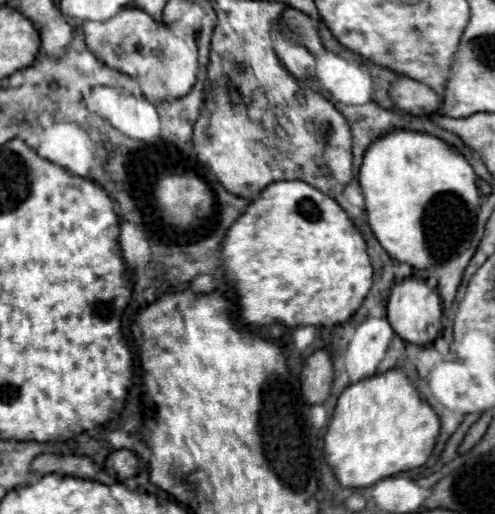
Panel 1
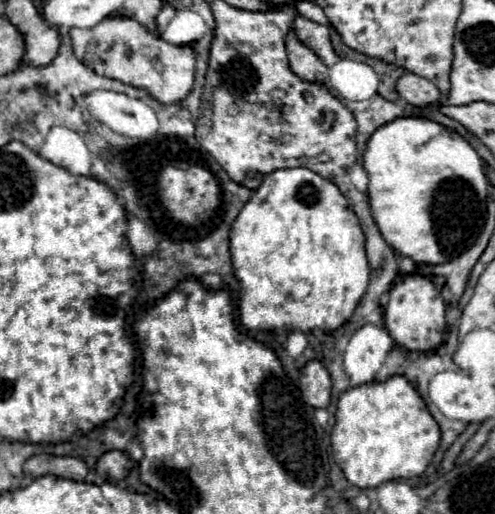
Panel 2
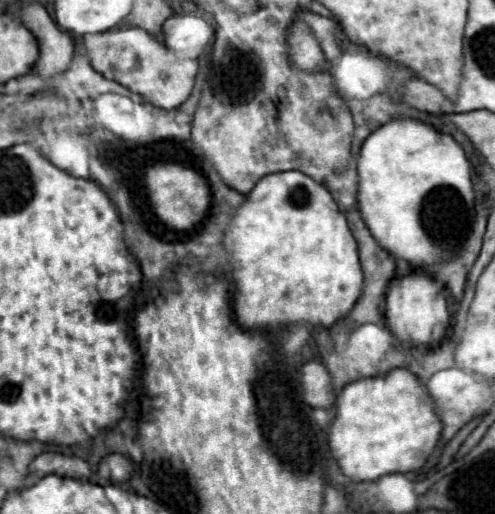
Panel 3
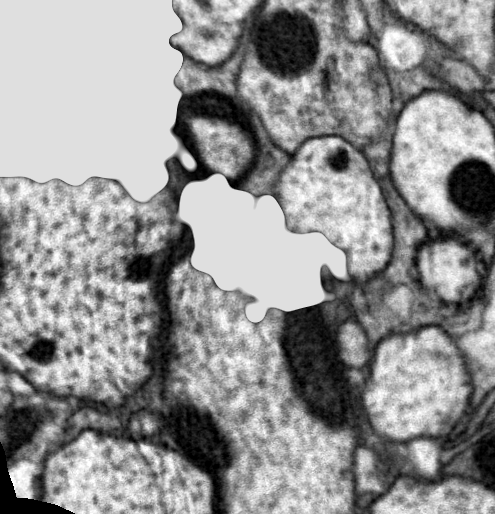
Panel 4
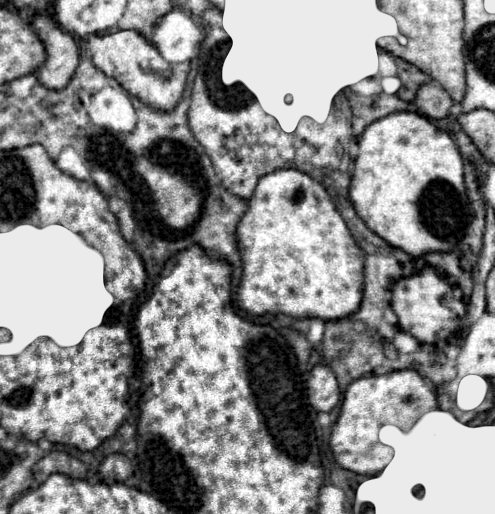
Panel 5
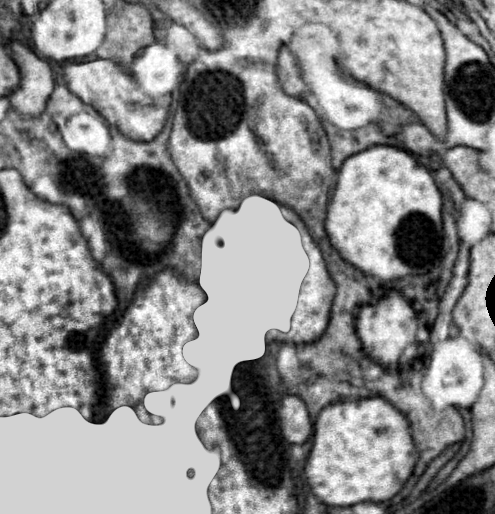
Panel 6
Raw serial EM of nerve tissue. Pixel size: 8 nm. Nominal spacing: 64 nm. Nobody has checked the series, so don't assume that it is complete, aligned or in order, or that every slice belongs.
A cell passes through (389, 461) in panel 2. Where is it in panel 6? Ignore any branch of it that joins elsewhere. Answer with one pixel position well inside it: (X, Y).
(364, 450)

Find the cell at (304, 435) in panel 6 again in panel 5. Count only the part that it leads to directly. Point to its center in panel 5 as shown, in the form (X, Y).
(323, 392)

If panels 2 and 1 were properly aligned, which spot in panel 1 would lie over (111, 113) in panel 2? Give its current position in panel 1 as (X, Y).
(116, 111)

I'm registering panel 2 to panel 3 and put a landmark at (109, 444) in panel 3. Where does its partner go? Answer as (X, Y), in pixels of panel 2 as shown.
(106, 442)

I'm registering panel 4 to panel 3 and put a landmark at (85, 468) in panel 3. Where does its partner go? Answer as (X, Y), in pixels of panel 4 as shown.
(118, 423)

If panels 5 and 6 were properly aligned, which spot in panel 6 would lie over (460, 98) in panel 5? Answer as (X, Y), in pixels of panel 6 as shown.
(440, 134)

